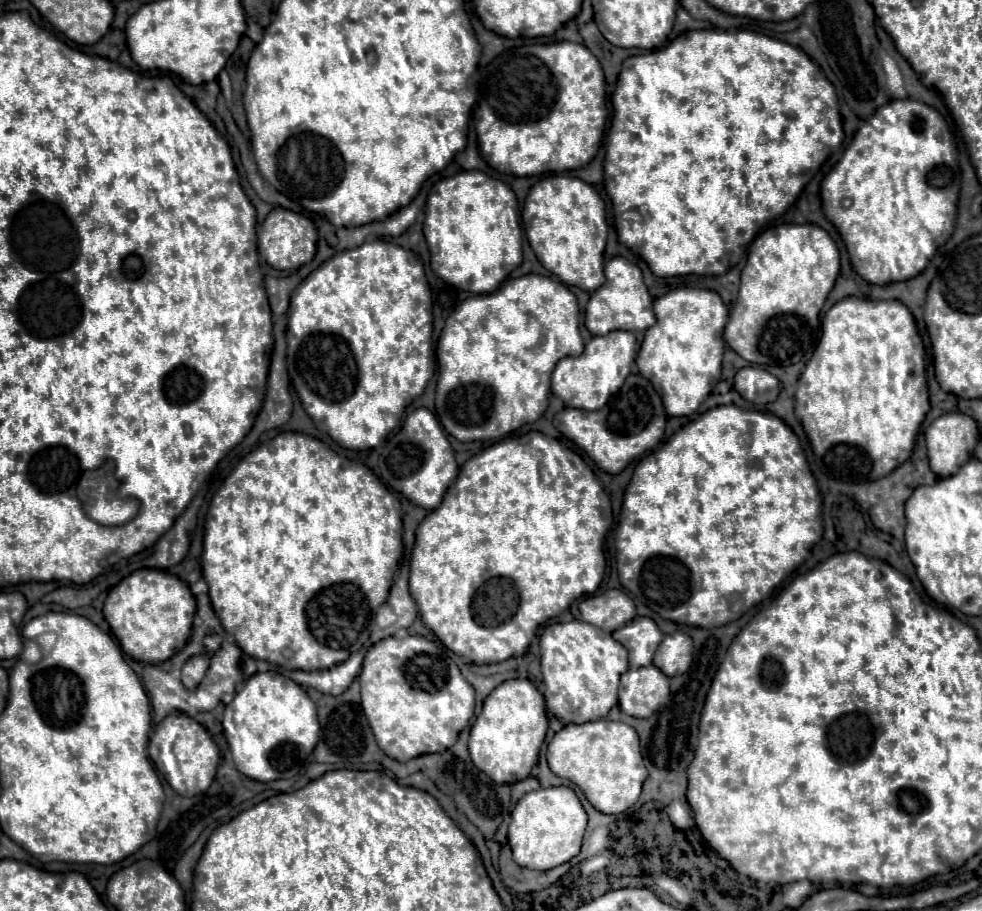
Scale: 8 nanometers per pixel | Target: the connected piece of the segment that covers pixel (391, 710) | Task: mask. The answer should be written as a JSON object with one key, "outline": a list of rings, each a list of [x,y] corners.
{"outline":[[[407,629],[369,648],[359,684],[361,706],[379,748],[399,762],[421,754],[445,752],[473,718],[475,692],[461,676],[457,664],[445,660],[435,642],[423,636],[410,636]]]}

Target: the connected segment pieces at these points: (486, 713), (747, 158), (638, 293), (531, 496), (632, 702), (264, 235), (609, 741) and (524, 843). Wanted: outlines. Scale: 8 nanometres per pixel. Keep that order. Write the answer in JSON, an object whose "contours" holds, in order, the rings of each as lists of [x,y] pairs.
{"contours":[[[[507,680],[485,698],[483,712],[471,726],[471,760],[497,784],[513,784],[525,780],[531,774],[531,768],[537,764],[547,726],[549,722],[541,692],[529,680]]],[[[689,30],[679,34],[667,46],[653,50],[649,54],[631,56],[623,62],[623,70],[613,92],[613,120],[607,134],[607,154],[605,154],[605,190],[613,202],[615,230],[619,242],[629,250],[639,254],[655,276],[681,276],[681,274],[725,274],[733,264],[737,264],[753,238],[773,220],[785,214],[785,210],[795,202],[803,186],[815,176],[832,152],[837,150],[844,138],[842,116],[833,84],[815,62],[799,48],[769,38],[750,30]]],[[[621,256],[611,258],[605,264],[605,284],[591,294],[591,300],[587,304],[587,310],[585,310],[587,330],[591,334],[607,334],[613,330],[637,332],[653,326],[655,320],[657,318],[653,314],[653,300],[643,282],[641,270],[627,258],[621,258]]],[[[529,432],[523,436],[508,436],[502,440],[496,441],[493,445],[481,451],[481,454],[475,454],[469,458],[460,468],[455,484],[447,490],[443,502],[439,508],[431,510],[425,520],[419,524],[416,531],[415,544],[409,555],[409,592],[413,600],[419,606],[419,614],[423,624],[435,632],[435,636],[455,654],[465,656],[467,660],[475,664],[493,664],[493,662],[503,662],[511,656],[523,656],[529,648],[531,638],[537,634],[537,628],[551,618],[557,618],[563,614],[569,604],[572,604],[577,598],[593,594],[605,572],[605,556],[603,550],[604,539],[609,528],[613,526],[613,516],[611,500],[595,474],[585,466],[585,462],[563,446],[559,440],[549,438],[541,432]]],[[[657,666],[627,670],[621,676],[619,708],[635,718],[649,718],[669,698],[669,678]]],[[[275,208],[269,212],[265,222],[257,227],[259,254],[277,270],[291,270],[299,268],[313,260],[315,244],[317,244],[317,230],[309,218],[303,214],[295,214],[285,208]]],[[[613,720],[563,726],[547,746],[547,762],[557,776],[577,784],[587,800],[603,814],[621,814],[631,808],[639,800],[641,786],[647,778],[635,728]]],[[[569,786],[539,788],[527,792],[511,812],[509,846],[513,860],[531,870],[551,870],[569,862],[581,850],[581,840],[587,828],[587,814]]]]}

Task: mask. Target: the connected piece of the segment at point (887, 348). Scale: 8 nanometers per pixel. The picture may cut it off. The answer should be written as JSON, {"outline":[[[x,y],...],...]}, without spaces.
{"outline":[[[849,296],[849,298],[843,298],[829,308],[829,312],[823,316],[821,330],[823,330],[821,340],[819,340],[811,360],[807,362],[807,366],[805,366],[805,370],[799,378],[799,386],[797,386],[797,392],[795,392],[795,416],[801,420],[805,434],[811,440],[813,454],[823,464],[827,476],[841,480],[841,482],[871,482],[871,480],[883,478],[885,474],[893,472],[899,464],[903,464],[911,456],[917,430],[919,430],[927,410],[930,410],[927,382],[925,382],[925,352],[923,352],[923,342],[921,342],[917,328],[915,328],[915,320],[913,320],[909,308],[903,302],[897,302],[897,300],[865,300],[865,298]]]}

